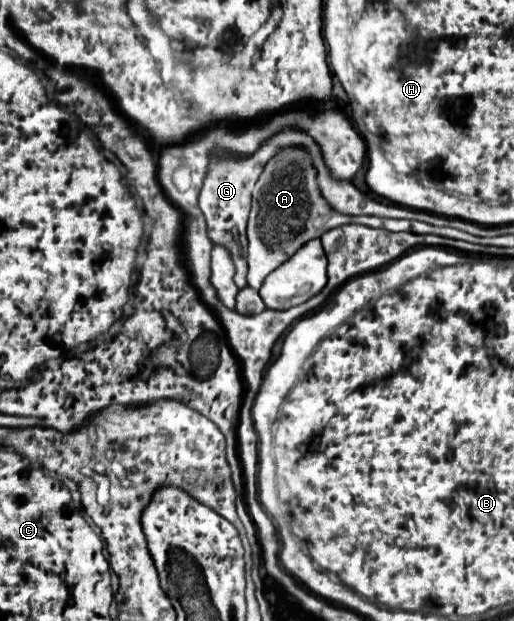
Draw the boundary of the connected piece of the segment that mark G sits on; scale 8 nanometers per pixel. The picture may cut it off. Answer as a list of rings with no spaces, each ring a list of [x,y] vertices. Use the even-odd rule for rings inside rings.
[[[286,127],[280,133],[274,133],[272,137],[268,137],[266,141],[262,141],[260,149],[248,157],[238,157],[234,153],[226,155],[222,161],[216,163],[216,167],[208,169],[208,175],[204,179],[204,187],[200,191],[200,209],[206,217],[208,229],[210,229],[210,239],[214,243],[226,245],[234,257],[236,263],[236,275],[234,281],[238,285],[238,289],[246,287],[246,275],[242,275],[242,265],[244,265],[244,257],[246,257],[246,249],[248,249],[248,239],[246,239],[246,223],[248,223],[248,215],[250,215],[250,197],[252,197],[252,189],[254,183],[258,181],[266,161],[270,161],[270,157],[274,157],[274,153],[282,147],[282,145],[304,145],[310,141],[314,141],[306,131],[296,129],[296,127]]]

